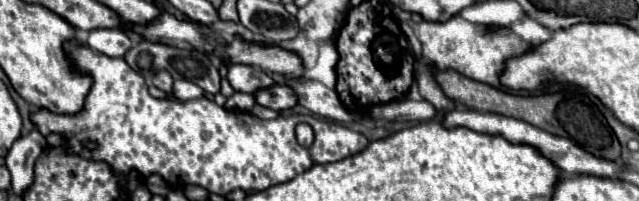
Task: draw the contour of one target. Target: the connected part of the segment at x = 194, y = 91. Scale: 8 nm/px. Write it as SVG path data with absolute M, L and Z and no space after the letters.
M181 79L181 81L173 81L173 97L181 99L181 101L191 101L191 99L203 97L203 91L195 83L189 83L187 79Z

